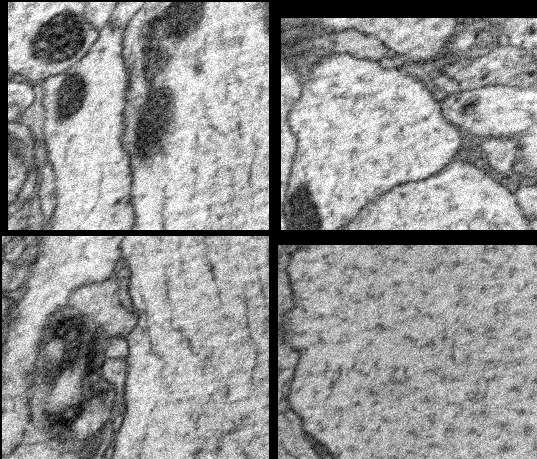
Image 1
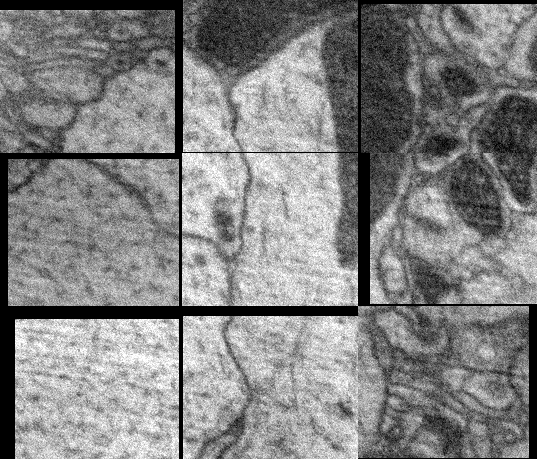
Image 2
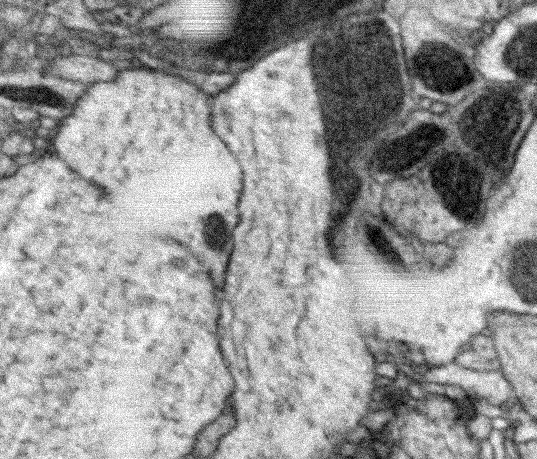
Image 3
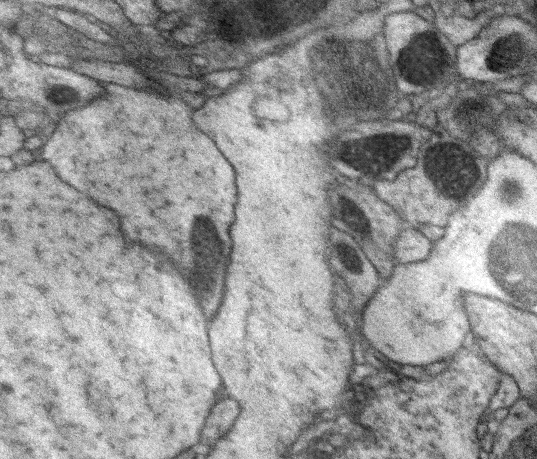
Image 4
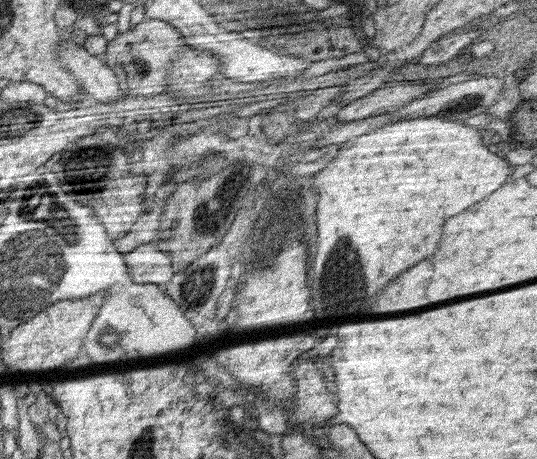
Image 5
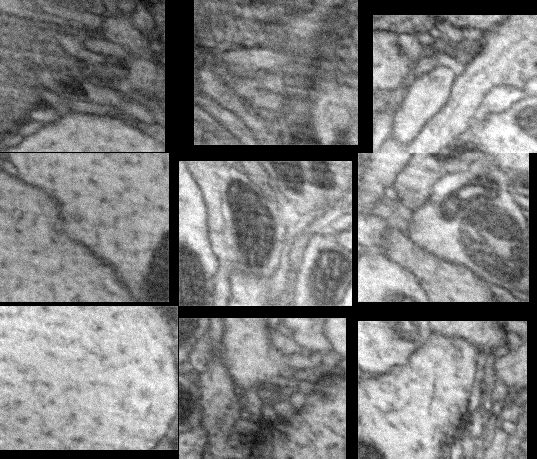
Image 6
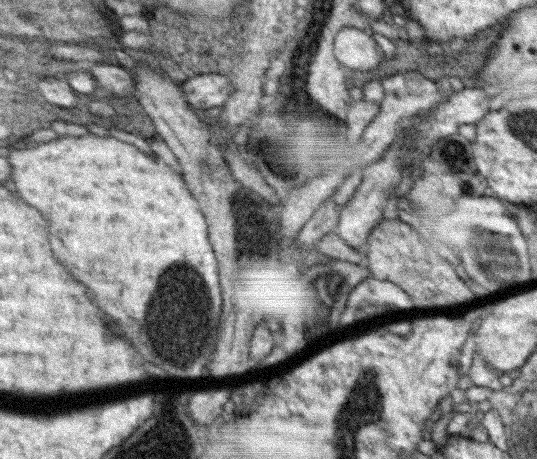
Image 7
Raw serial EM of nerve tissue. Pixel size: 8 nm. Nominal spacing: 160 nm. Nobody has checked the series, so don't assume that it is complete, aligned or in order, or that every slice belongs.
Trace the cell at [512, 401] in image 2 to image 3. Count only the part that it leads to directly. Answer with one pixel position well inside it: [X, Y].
[494, 387]

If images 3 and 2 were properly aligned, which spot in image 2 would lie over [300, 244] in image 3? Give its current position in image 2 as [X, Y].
[302, 243]

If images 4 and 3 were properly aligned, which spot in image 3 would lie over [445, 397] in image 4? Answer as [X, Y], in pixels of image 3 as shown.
[445, 397]

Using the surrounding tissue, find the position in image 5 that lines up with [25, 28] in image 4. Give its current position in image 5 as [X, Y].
[513, 41]

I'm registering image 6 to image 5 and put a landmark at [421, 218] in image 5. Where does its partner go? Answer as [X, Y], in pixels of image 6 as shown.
[107, 202]

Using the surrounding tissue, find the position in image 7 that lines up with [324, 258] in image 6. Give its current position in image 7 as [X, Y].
[333, 271]

